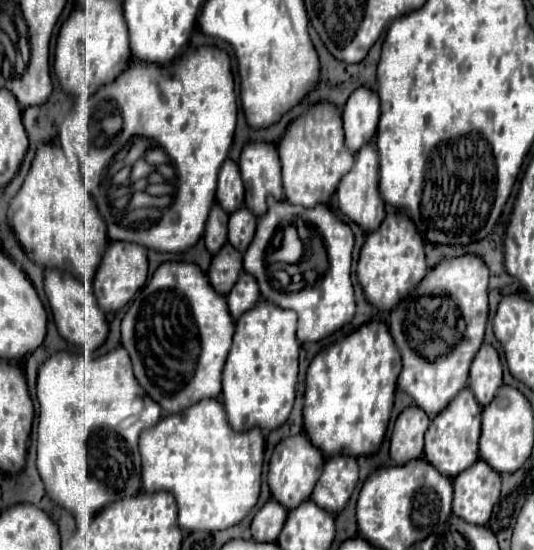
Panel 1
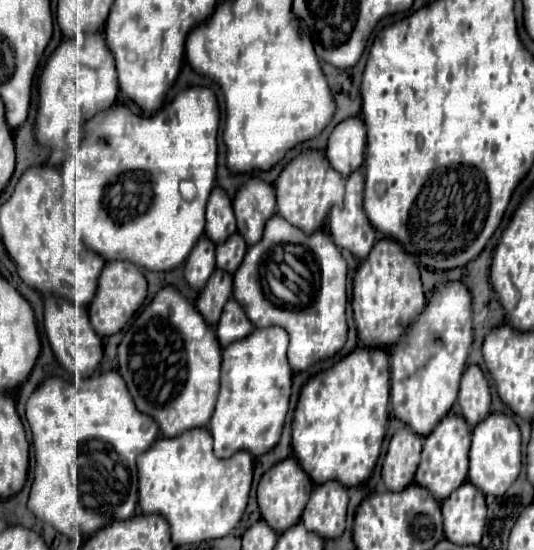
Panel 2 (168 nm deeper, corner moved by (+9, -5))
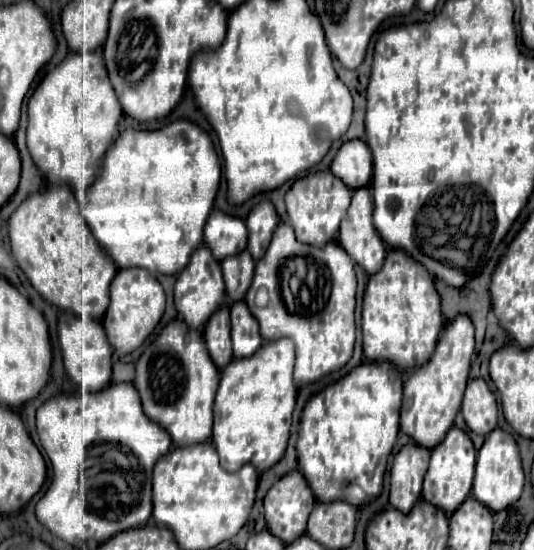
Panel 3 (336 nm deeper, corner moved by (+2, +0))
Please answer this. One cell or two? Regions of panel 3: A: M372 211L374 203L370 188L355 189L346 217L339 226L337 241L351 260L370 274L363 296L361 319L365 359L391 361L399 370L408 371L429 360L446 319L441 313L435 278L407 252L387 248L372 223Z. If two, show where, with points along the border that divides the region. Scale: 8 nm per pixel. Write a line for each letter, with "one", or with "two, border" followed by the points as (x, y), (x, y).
A: two, border (388, 248), (381, 266), (370, 274)

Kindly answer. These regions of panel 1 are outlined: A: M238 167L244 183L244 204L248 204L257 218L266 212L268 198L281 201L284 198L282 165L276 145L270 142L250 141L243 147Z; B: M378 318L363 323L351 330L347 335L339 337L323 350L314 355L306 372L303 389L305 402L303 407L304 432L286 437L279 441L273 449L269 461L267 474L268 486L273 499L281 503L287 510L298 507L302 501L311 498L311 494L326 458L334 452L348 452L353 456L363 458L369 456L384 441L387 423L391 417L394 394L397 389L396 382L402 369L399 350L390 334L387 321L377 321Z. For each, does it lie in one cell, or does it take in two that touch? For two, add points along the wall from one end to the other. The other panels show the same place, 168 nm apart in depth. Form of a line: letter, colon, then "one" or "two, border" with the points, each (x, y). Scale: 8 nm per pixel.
A: one
B: two, border (304, 432), (315, 445), (326, 457)

